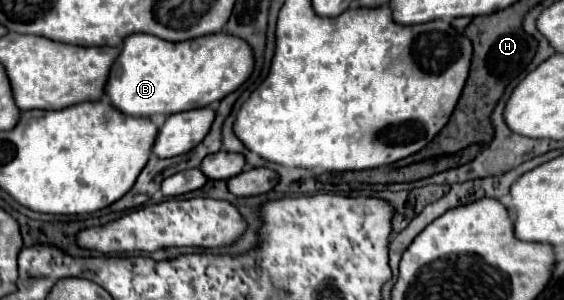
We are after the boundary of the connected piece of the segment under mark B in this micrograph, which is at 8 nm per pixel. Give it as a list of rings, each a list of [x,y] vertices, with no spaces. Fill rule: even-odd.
[[[129,34],[119,50],[117,60],[111,66],[105,96],[109,102],[127,116],[151,116],[151,114],[175,114],[183,110],[211,106],[237,90],[253,72],[253,52],[247,42],[229,34],[209,34],[185,42],[167,42],[151,34]]]

